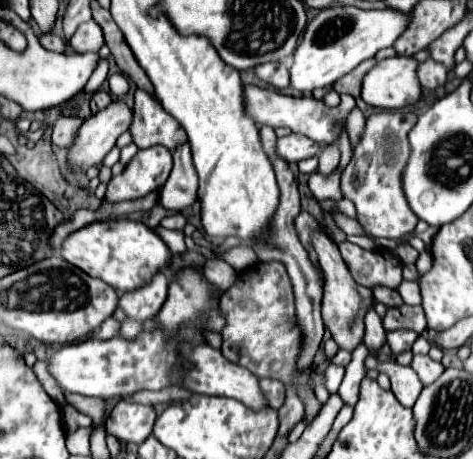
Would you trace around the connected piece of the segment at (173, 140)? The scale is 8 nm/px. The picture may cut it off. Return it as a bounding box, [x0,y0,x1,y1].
[130,89,186,149]

